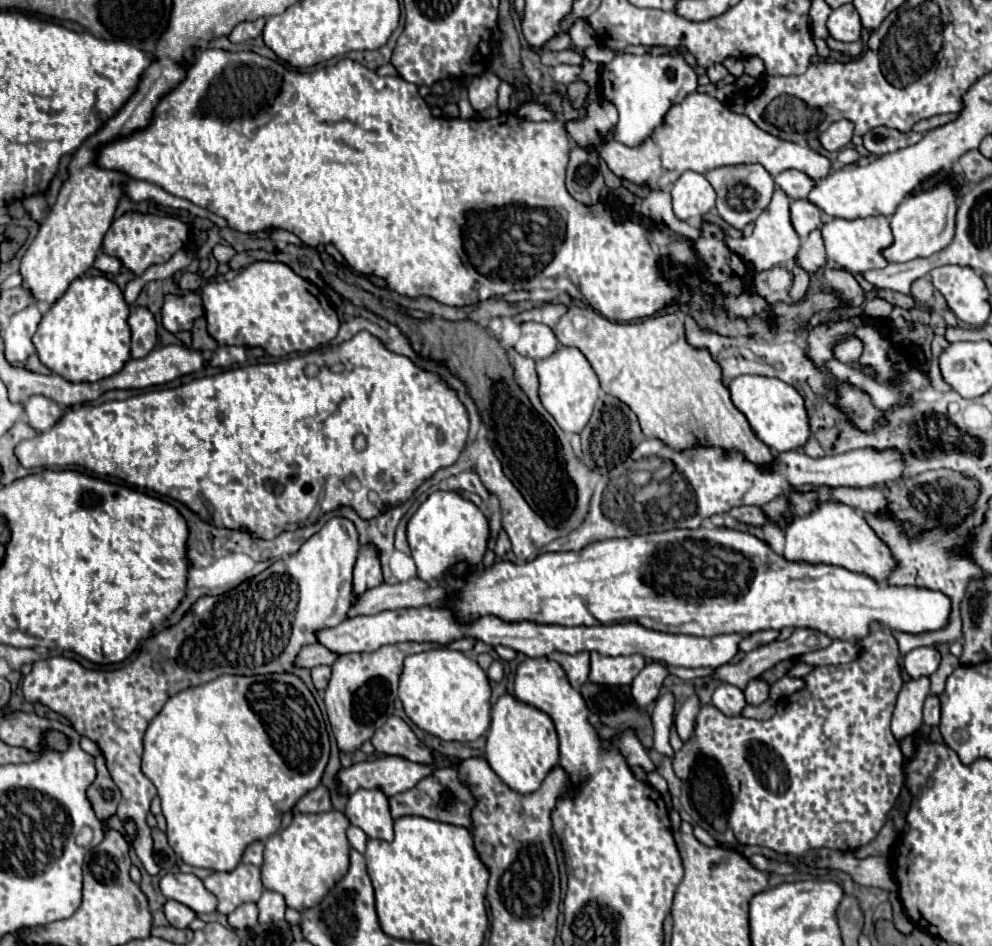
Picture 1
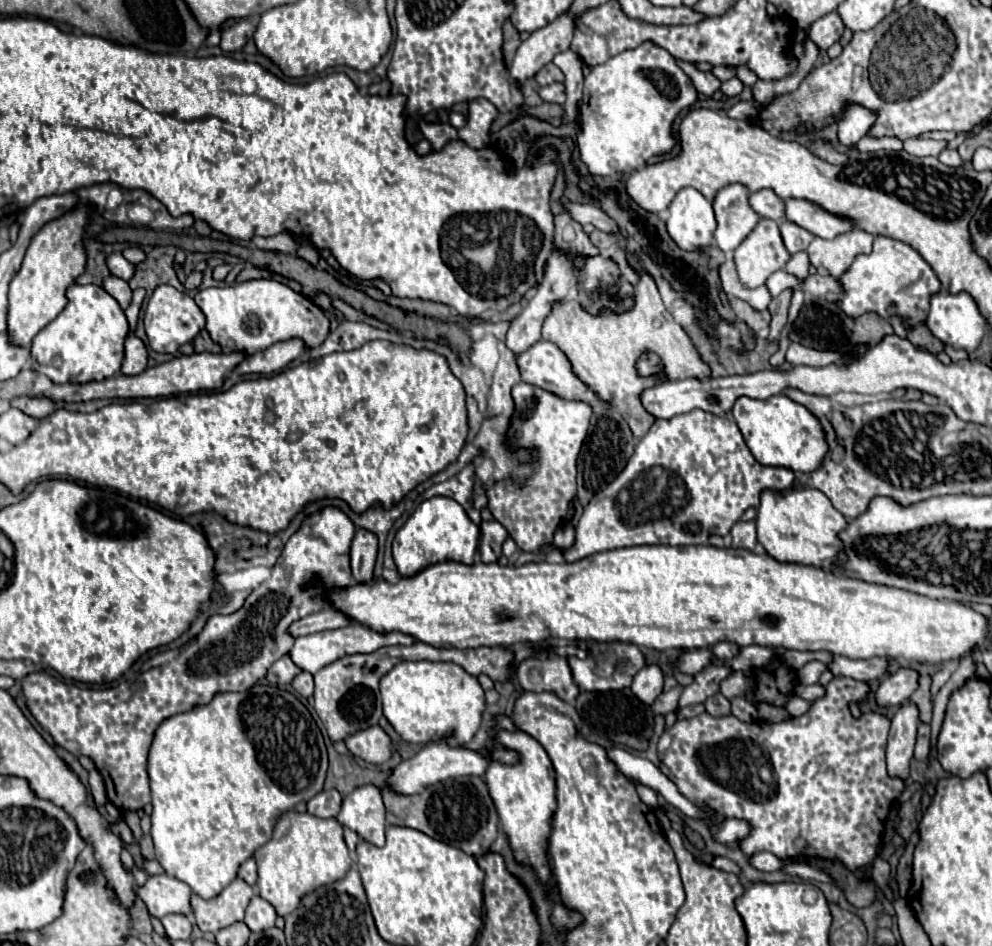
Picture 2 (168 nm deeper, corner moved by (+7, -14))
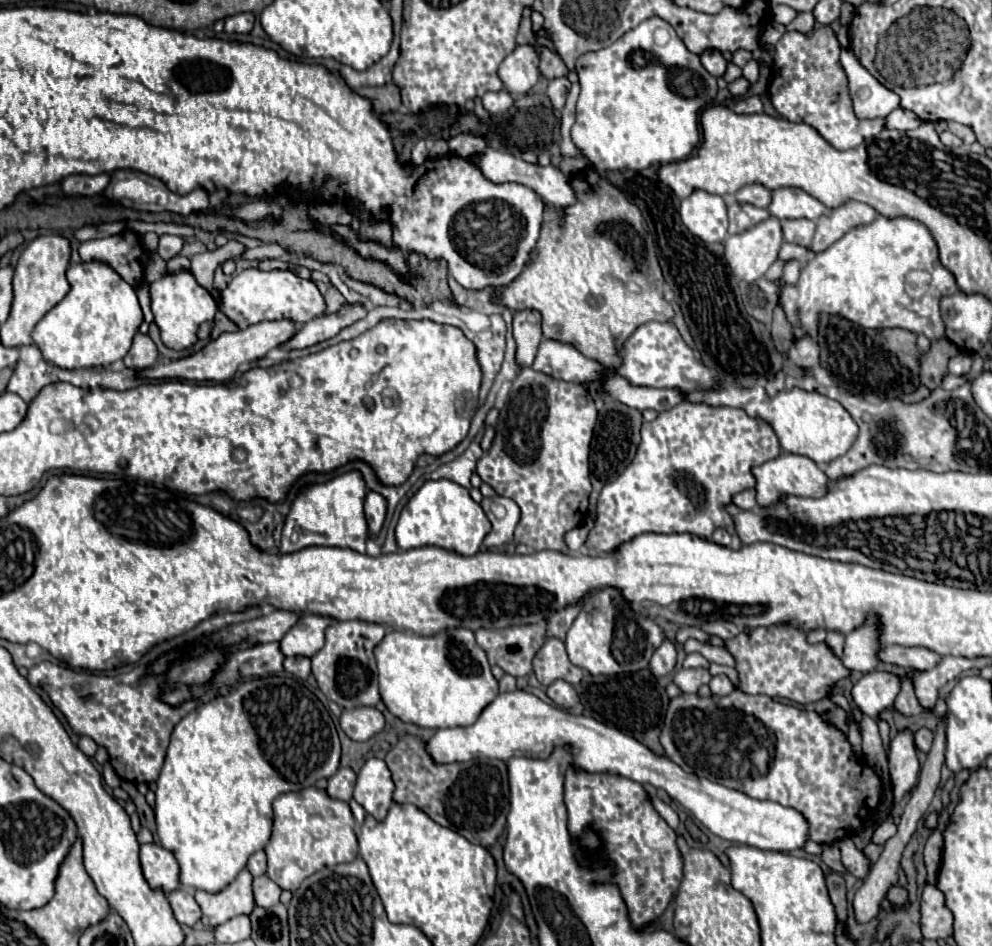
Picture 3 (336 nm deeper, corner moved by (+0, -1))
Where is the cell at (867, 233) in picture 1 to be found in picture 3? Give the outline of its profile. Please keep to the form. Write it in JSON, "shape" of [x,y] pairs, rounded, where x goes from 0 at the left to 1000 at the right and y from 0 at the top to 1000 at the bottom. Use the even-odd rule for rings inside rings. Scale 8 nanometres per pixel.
{"shape":[[[854,211],[852,216],[838,222],[838,226],[828,228],[824,233],[824,245],[818,258],[820,266],[828,266],[836,262],[844,252],[852,249],[860,239],[866,239],[868,235],[880,235],[884,230],[884,224],[868,214]]]}

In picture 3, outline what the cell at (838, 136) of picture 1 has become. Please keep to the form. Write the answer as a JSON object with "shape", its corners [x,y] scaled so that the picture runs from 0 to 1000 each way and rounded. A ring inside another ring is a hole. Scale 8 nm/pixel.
{"shape":[[[858,53],[848,55],[848,68],[856,82],[864,125],[886,125],[906,114],[908,104],[900,95],[892,93],[880,78],[876,78]]]}

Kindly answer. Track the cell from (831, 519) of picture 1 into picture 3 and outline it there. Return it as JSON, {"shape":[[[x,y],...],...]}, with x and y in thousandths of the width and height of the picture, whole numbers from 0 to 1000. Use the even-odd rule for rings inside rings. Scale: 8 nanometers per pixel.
{"shape":[[[787,478],[783,484],[773,486],[767,493],[761,493],[757,499],[763,507],[761,520],[763,520],[765,535],[767,535],[767,531],[771,531],[771,535],[775,535],[775,531],[783,531],[783,526],[787,526],[787,522],[803,522],[803,524],[828,522],[828,514],[832,514],[832,510],[834,510],[834,503],[826,497],[826,493],[818,484],[805,482],[805,480],[795,480],[795,478]]]}

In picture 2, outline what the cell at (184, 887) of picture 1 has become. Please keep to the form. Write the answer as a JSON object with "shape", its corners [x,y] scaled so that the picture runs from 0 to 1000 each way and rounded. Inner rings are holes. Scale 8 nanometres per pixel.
{"shape":[[[153,925],[149,927],[145,938],[137,938],[139,946],[147,955],[149,963],[155,969],[165,969],[169,965],[181,965],[192,969],[194,957],[192,957],[192,938],[188,933],[169,927],[169,925]]]}

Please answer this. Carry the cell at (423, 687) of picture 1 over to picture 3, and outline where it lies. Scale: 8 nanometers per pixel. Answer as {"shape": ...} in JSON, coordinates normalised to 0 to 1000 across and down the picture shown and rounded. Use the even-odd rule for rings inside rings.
{"shape":[[[451,664],[436,672],[422,672],[402,666],[392,666],[378,683],[378,696],[382,706],[382,734],[390,751],[406,763],[414,763],[426,770],[453,770],[475,767],[487,748],[503,734],[503,721],[495,712],[495,704],[489,687],[481,683],[479,670],[473,664]]]}

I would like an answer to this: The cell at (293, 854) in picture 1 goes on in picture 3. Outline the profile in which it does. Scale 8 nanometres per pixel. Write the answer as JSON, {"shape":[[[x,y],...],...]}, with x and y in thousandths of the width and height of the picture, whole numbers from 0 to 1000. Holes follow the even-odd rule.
{"shape":[[[311,831],[301,837],[283,839],[275,848],[275,858],[275,884],[267,894],[271,913],[269,924],[285,941],[295,943],[307,928],[311,928],[311,924],[318,924],[328,915],[356,911],[360,907],[362,896],[358,884],[358,865],[350,848],[338,846],[328,835]]]}

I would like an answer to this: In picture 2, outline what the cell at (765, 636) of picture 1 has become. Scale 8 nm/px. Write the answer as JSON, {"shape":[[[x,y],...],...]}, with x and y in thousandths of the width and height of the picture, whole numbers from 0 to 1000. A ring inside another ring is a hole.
{"shape":[[[722,680],[718,688],[726,699],[736,699],[746,690],[746,684],[742,680]]]}

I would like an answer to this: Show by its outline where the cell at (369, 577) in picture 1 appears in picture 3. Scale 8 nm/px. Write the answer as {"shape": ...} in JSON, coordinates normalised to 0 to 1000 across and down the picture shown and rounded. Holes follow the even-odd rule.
{"shape":[[[370,520],[368,526],[368,545],[370,545],[370,554],[372,554],[372,564],[378,567],[388,550],[388,539],[390,539],[390,531],[382,520]]]}

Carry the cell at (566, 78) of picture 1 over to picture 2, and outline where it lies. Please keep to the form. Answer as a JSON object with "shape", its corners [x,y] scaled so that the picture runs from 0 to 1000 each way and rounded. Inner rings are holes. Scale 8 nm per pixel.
{"shape":[[[556,88],[556,90],[550,90],[550,92],[544,92],[544,103],[548,107],[554,107],[554,109],[569,109],[571,107],[571,94],[569,94],[569,88]]]}

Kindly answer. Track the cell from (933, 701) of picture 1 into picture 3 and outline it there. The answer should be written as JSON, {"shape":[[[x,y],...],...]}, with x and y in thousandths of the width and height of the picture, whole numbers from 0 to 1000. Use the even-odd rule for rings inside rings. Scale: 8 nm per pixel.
{"shape":[[[928,770],[924,776],[922,776],[922,789],[928,793],[928,795],[936,795],[939,793],[939,786],[941,786],[941,774],[936,770]]]}

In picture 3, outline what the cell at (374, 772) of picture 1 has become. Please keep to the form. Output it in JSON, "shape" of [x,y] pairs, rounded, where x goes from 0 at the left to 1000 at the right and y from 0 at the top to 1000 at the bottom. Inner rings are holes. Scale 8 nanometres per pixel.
{"shape":[[[527,729],[501,734],[501,738],[485,753],[477,767],[445,770],[430,784],[434,801],[445,808],[469,805],[477,801],[513,803],[517,799],[551,803],[559,791],[574,793],[578,805],[590,816],[624,818],[644,829],[654,827],[660,833],[670,835],[713,877],[735,890],[753,892],[767,899],[799,901],[809,896],[816,888],[816,869],[801,854],[787,852],[775,846],[761,846],[745,835],[715,827],[713,822],[705,822],[701,818],[693,818],[674,801],[658,797],[652,789],[648,789],[640,780],[634,780],[622,770],[614,770],[600,759],[580,757]]]}

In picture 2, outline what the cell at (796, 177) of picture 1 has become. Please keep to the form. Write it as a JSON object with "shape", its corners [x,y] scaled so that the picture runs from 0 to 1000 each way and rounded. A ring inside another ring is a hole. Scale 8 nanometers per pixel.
{"shape":[[[768,200],[768,202],[758,204],[756,206],[756,217],[760,219],[760,223],[764,223],[766,229],[772,229],[772,232],[786,234],[792,227],[790,212],[776,200]]]}

